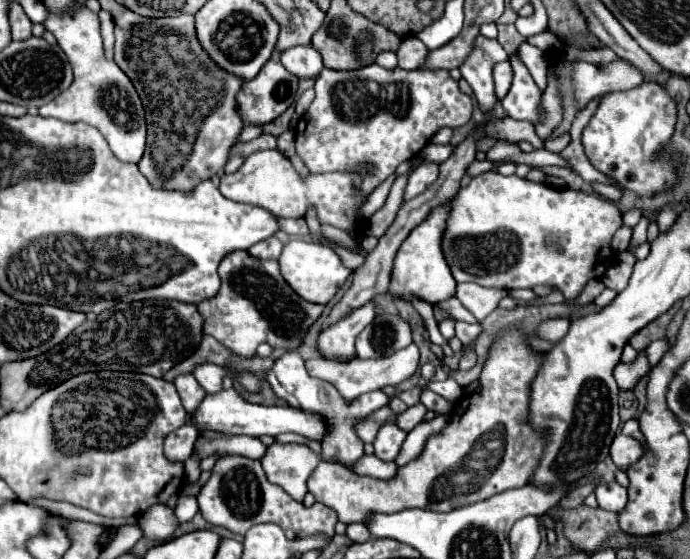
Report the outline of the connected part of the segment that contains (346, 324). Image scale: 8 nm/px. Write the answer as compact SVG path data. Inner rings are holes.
M368 301L366 305L354 309L350 315L326 327L318 337L318 347L326 359L334 357L354 357L354 339L356 335L374 319L376 303Z

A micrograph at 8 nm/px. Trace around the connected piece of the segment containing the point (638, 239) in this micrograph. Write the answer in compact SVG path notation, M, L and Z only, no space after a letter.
M644 215L642 219L640 219L640 223L634 227L634 235L632 235L632 245L636 245L636 243L644 243L646 241L646 231L648 231L648 225L650 225L650 219Z

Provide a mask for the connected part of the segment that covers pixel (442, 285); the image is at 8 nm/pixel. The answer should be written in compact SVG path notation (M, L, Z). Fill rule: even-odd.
M450 201L434 207L428 213L428 217L420 225L416 225L410 231L410 235L404 239L404 243L400 245L396 259L394 259L392 281L390 281L390 289L388 289L392 295L402 295L404 299L410 299L412 295L416 295L430 303L438 303L438 301L444 301L454 295L456 281L442 255L442 237L446 231L446 221L450 217L450 211L452 211Z

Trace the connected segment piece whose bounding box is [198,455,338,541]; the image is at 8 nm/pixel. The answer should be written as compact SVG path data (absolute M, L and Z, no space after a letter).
M224 455L212 469L212 477L198 493L200 513L210 525L226 527L232 533L244 535L250 527L258 523L276 523L282 527L286 537L304 539L312 535L324 535L328 541L334 537L334 525L338 523L336 513L322 503L306 507L294 501L282 487L270 483L258 459L248 459L240 455Z

